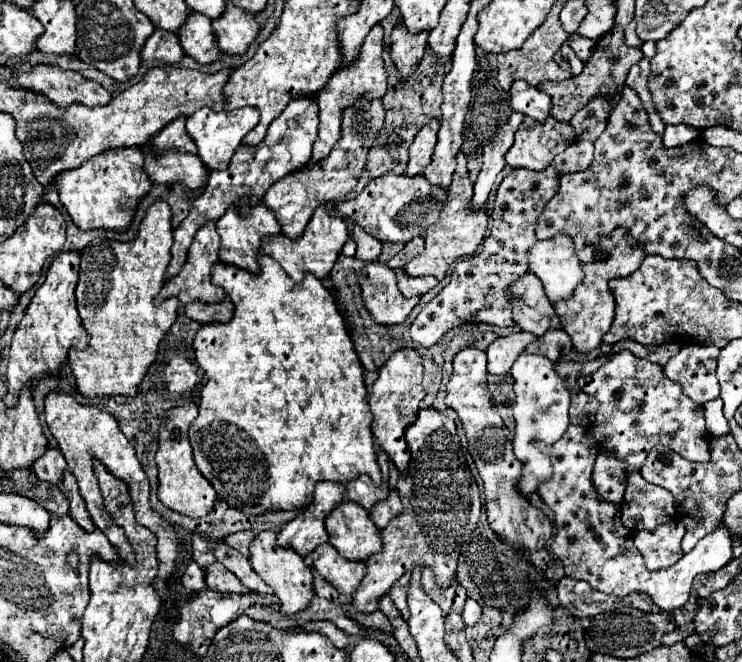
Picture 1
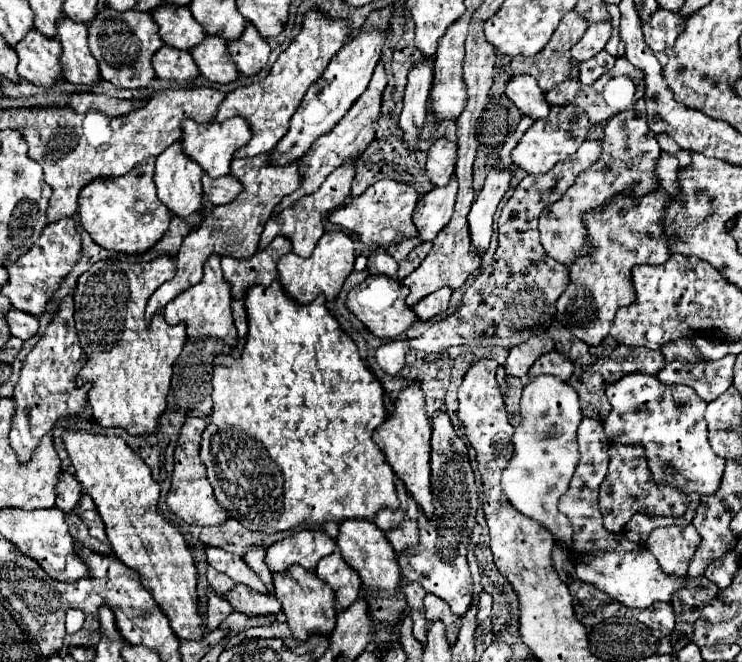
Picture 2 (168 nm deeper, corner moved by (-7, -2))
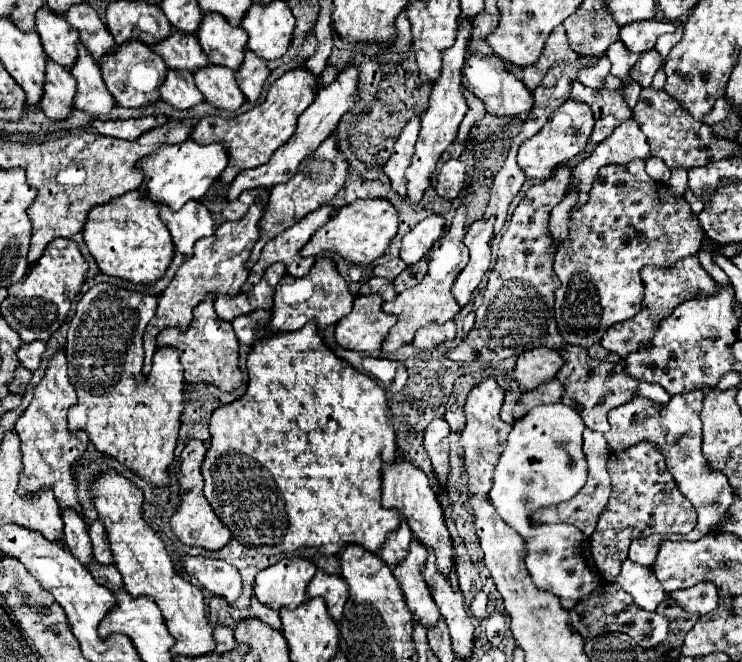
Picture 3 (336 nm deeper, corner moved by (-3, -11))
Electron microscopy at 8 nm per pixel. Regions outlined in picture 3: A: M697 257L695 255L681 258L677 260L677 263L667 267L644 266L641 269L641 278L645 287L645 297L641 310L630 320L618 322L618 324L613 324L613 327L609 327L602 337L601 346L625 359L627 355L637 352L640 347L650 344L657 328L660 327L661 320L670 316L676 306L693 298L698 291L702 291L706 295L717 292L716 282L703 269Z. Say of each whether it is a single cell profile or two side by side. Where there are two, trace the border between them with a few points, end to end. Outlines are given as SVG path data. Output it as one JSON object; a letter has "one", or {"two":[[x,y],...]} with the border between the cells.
{"A":"one"}

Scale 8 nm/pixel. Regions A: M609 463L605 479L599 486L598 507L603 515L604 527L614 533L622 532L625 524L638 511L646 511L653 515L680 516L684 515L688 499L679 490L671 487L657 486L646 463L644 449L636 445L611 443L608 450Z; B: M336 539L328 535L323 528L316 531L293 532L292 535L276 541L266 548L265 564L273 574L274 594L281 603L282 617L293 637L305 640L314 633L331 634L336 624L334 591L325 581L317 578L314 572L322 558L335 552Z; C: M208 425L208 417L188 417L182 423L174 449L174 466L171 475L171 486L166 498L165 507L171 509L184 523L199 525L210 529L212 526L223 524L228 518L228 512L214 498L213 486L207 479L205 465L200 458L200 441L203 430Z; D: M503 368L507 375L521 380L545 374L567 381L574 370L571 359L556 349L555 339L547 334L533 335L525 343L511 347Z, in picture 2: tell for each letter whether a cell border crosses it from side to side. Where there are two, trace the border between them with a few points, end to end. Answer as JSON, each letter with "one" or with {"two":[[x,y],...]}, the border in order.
{"A":"one","B":{"two":[[313,572],[304,568],[299,563],[293,563],[282,573],[273,574]]},"C":"one","D":{"two":[[555,348],[542,353],[529,367],[528,375]]}}

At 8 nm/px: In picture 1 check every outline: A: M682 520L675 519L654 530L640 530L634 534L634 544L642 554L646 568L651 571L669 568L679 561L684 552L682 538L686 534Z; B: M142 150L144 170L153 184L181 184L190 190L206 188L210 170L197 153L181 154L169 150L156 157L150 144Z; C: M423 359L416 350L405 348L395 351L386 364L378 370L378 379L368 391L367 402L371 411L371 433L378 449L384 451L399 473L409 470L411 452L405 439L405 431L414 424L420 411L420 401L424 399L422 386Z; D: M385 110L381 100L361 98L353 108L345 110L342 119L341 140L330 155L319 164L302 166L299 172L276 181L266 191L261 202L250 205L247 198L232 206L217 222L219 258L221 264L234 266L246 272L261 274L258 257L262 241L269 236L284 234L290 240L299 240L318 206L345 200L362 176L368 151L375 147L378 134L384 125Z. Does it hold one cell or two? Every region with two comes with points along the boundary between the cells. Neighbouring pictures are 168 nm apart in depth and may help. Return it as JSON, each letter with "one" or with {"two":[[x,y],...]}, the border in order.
{"A":"one","B":"one","C":"one","D":{"two":[[261,202],[277,220],[281,233]]}}

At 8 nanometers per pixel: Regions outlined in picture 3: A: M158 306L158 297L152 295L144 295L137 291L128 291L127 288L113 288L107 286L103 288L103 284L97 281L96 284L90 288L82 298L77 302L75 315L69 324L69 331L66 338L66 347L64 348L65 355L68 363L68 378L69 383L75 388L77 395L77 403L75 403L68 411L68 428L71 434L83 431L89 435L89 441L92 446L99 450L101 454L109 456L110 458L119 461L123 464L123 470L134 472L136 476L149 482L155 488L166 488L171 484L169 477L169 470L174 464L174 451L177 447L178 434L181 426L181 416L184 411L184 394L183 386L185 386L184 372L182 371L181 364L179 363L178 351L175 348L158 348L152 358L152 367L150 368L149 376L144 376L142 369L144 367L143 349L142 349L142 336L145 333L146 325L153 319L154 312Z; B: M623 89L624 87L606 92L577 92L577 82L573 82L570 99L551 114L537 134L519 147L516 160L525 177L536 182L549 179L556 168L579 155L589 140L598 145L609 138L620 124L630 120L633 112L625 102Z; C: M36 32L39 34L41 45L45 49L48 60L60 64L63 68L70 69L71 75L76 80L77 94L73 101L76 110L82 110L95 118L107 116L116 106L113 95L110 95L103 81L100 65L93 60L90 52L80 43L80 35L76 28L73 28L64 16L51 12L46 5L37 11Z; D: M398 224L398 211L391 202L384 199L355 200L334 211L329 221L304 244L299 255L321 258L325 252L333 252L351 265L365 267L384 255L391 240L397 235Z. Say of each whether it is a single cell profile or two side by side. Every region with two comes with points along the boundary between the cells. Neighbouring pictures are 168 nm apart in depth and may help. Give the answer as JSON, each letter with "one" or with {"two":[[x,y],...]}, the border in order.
{"A":"one","B":{"two":[[570,99],[584,101],[591,109],[594,124],[589,136],[590,139]]},"C":{"two":[[79,43],[76,45],[76,59],[69,68]]},"D":"one"}

